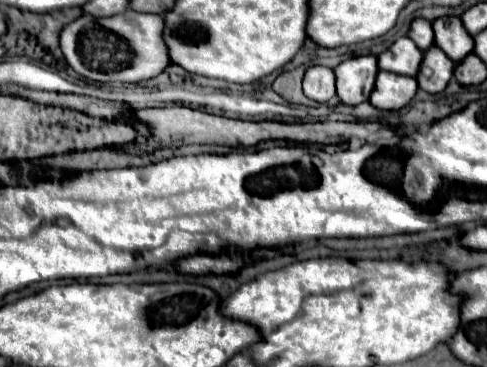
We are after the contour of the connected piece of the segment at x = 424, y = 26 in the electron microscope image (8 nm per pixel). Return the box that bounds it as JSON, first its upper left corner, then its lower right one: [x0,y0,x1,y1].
[407,19,435,51]

